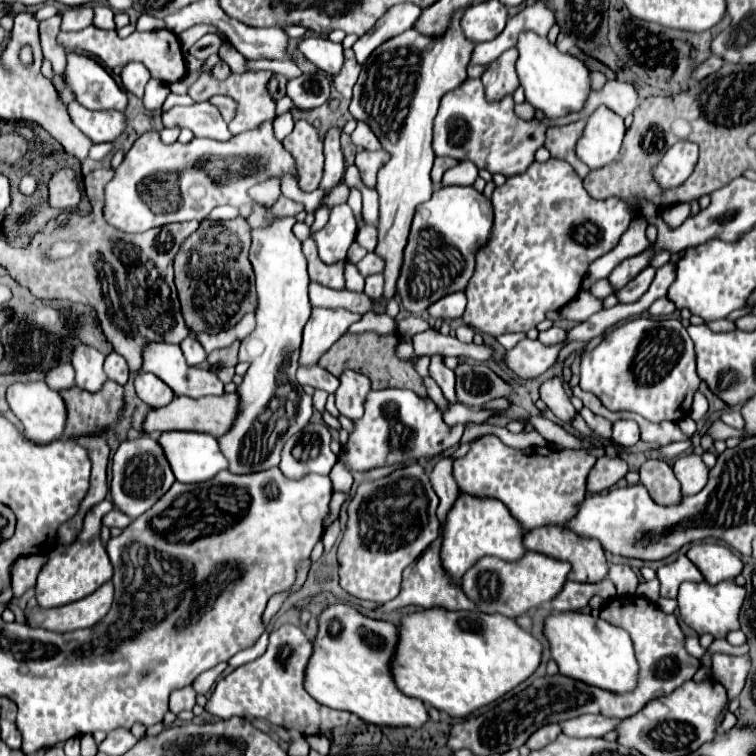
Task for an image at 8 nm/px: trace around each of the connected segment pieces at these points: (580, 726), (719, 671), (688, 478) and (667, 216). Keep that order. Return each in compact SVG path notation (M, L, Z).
M580 715L568 721L562 721L562 733L568 737L602 737L618 725L616 719L602 715Z
M716 653L712 657L712 675L720 681L726 689L728 703L740 695L746 675L750 671L750 657L748 655L722 655Z
M686 453L686 455L680 455L680 457L684 457L684 459L676 459L674 475L680 481L682 493L684 495L694 495L706 485L708 469L704 467L700 455Z
M680 203L666 210L663 210L662 219L670 228L680 226L691 215L690 205L688 203Z

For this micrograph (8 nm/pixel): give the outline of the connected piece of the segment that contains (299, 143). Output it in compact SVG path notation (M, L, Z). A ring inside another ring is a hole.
M304 119L296 121L294 131L282 141L286 151L294 155L298 167L298 185L305 192L317 189L320 183L320 173L324 169L324 153L322 153L322 139L318 137L316 129L306 123Z

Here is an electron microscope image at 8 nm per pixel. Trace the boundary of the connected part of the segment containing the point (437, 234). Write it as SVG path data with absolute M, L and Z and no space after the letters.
M450 185L432 193L432 199L416 207L410 239L404 251L404 265L398 279L402 303L412 313L426 311L440 297L464 291L474 273L474 255L492 229L492 203L474 187Z

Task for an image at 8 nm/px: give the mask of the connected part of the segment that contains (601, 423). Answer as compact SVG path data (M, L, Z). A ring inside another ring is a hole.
M582 409L580 411L580 415L582 415L582 419L586 421L586 425L596 433L596 435L600 435L600 437L604 437L604 439L610 439L612 437L612 423L608 421L608 419L604 419L604 417L600 417L600 415L594 415L590 409Z

